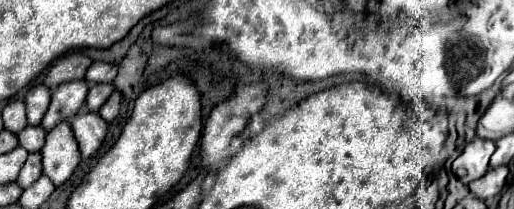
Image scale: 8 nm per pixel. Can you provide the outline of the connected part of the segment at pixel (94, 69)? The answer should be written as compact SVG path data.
M95 61L95 63L87 69L85 81L87 81L89 85L95 85L95 83L113 83L115 75L117 75L117 65L105 63L105 61Z

